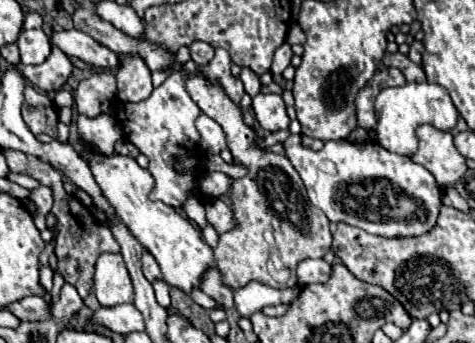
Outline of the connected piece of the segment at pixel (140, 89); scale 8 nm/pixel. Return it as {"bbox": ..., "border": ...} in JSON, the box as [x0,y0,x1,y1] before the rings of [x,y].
{"bbox":[117,56,153,102],"border":[[[123,56],[117,68],[117,88],[119,98],[125,102],[145,100],[153,90],[151,70],[145,60],[139,60],[139,56]]]}

